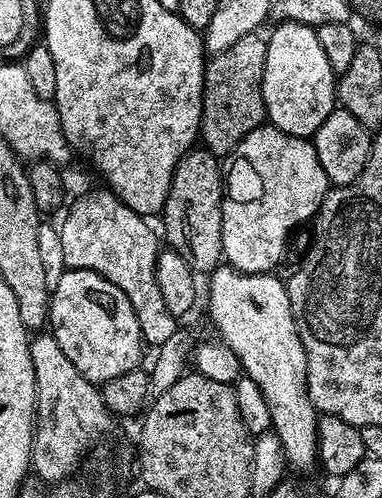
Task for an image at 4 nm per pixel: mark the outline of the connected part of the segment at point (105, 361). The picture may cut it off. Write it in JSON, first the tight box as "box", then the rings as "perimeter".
{"box":[49,269,145,383],"perimeter":[[[68,269],[61,275],[57,287],[51,290],[51,316],[49,318],[49,331],[57,339],[61,351],[85,375],[85,379],[102,383],[109,379],[117,379],[117,375],[125,375],[125,371],[140,368],[145,350],[143,332],[139,326],[137,315],[133,311],[133,303],[109,279],[97,275],[91,269]]]}

